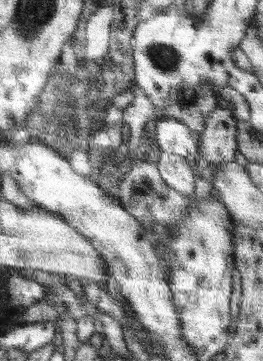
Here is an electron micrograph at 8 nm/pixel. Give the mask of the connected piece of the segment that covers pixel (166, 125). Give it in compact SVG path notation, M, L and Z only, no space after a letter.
M162 118L156 124L156 142L159 152L174 153L182 158L196 159L198 143L186 143L186 124L173 118Z

